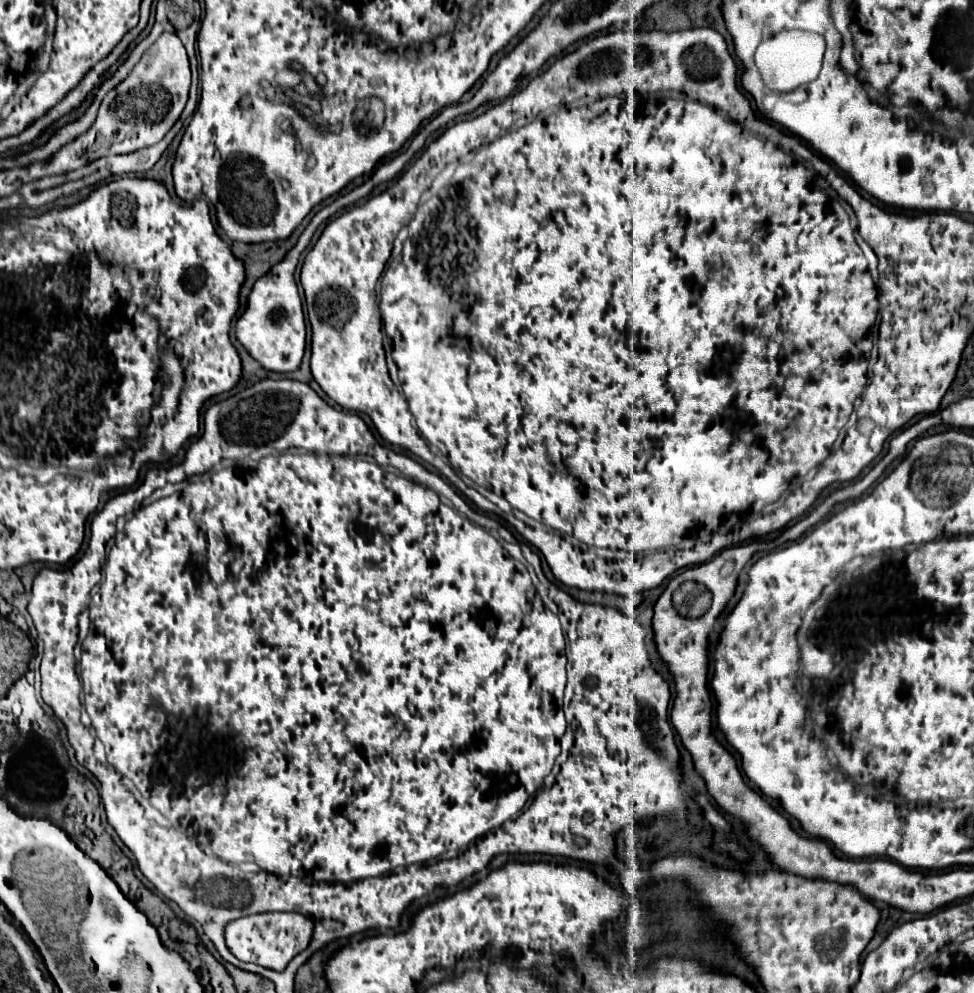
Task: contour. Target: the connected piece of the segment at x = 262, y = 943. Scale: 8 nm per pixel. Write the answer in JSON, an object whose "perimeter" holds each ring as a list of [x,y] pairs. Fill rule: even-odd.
{"perimeter":[[[267,912],[267,914],[251,914],[243,916],[231,924],[227,924],[225,940],[229,950],[245,962],[255,962],[259,966],[281,972],[299,952],[303,952],[313,936],[313,920],[303,914],[285,914],[285,912]]]}

